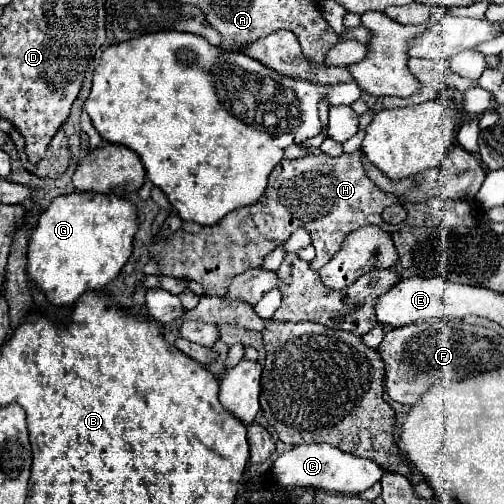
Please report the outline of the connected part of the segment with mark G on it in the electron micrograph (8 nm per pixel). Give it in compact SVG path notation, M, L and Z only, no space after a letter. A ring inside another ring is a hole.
M70 193L56 197L50 207L40 215L38 225L34 227L28 243L28 259L26 259L26 275L32 285L36 285L44 297L56 305L72 305L88 291L100 291L108 283L116 279L124 263L132 253L132 239L138 229L136 207L112 193Z

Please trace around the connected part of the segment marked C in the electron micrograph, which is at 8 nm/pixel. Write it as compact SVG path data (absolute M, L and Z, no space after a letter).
M310 443L292 447L290 451L282 453L272 467L272 479L278 485L288 487L320 487L326 491L336 491L344 495L358 495L366 489L370 489L376 481L380 481L384 471L374 461L366 461L364 457L356 457L352 453L344 453L340 449L334 449L328 443Z

